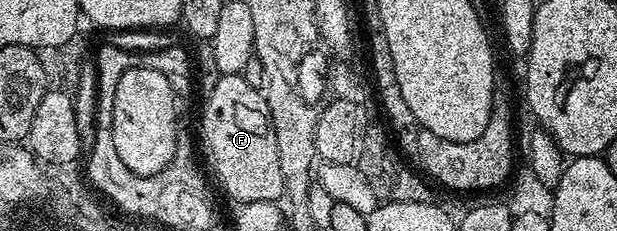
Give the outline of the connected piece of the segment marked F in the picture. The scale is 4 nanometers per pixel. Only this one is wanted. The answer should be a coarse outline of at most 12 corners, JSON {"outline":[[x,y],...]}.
{"outline":[[241,74],[204,99],[199,148],[241,206],[285,194],[267,102]]}

